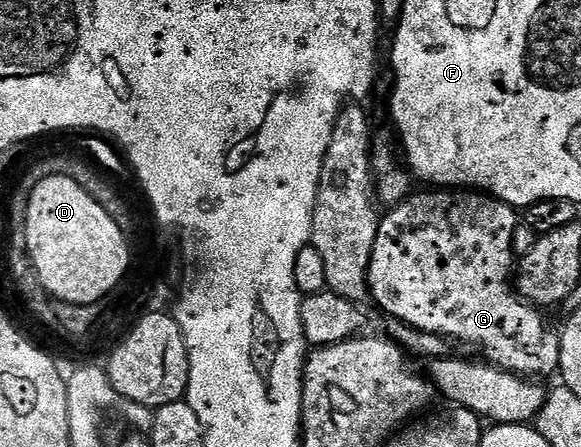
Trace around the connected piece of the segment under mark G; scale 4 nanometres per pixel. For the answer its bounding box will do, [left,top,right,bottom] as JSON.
[367,188,561,380]

